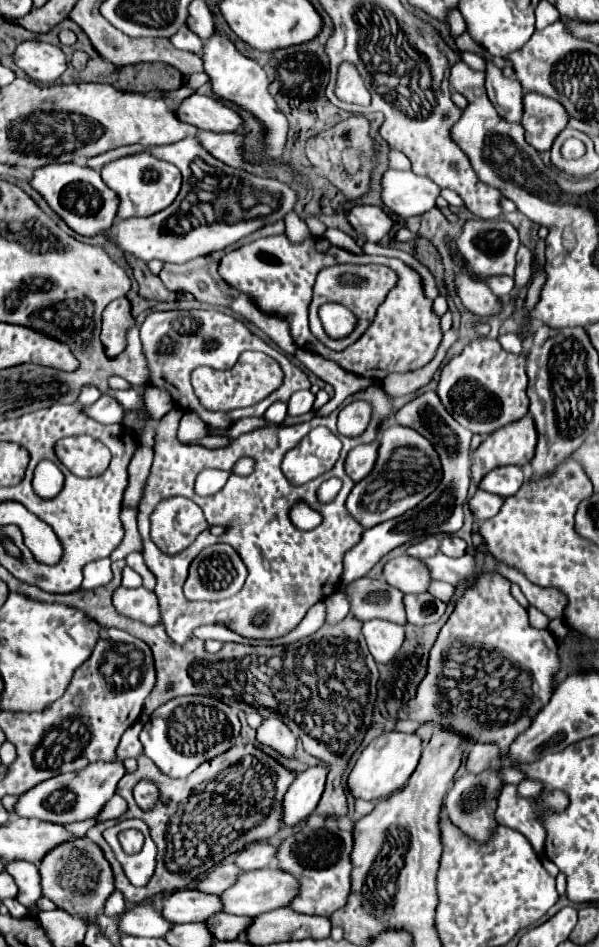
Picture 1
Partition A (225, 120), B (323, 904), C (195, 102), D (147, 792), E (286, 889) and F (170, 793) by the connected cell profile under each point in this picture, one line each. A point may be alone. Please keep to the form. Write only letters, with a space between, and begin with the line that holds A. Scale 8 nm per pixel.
A C
B
D
E
F

